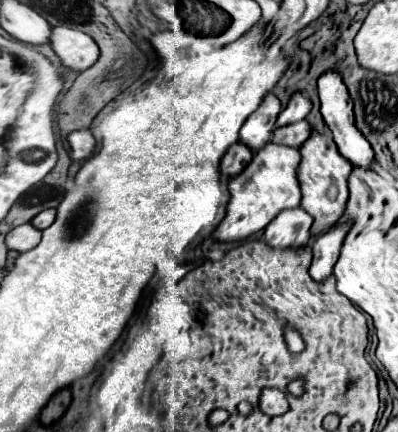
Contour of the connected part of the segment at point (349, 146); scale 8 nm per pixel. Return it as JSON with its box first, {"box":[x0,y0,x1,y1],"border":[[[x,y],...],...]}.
{"box":[318,69,374,167],"border":[[[334,69],[322,73],[318,77],[318,93],[320,93],[320,103],[322,103],[322,117],[326,121],[326,125],[332,129],[334,133],[334,141],[340,149],[340,153],[352,161],[352,165],[356,167],[370,167],[372,159],[374,159],[374,151],[370,147],[370,143],[364,139],[364,135],[356,129],[354,125],[354,113],[352,113],[352,99],[350,99],[350,93],[342,81],[342,75]]]}

